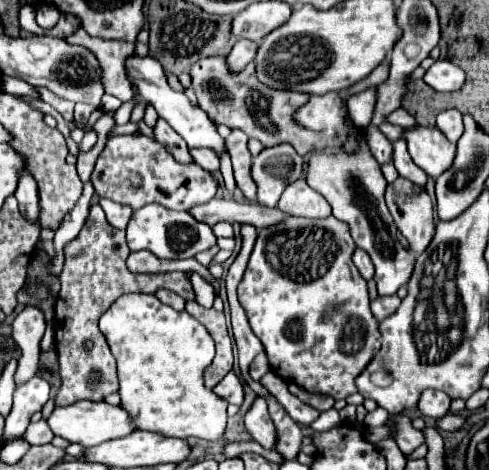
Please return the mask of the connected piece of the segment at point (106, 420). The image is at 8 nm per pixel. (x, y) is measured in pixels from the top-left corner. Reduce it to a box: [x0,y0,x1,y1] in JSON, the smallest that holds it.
[47,401,137,447]

